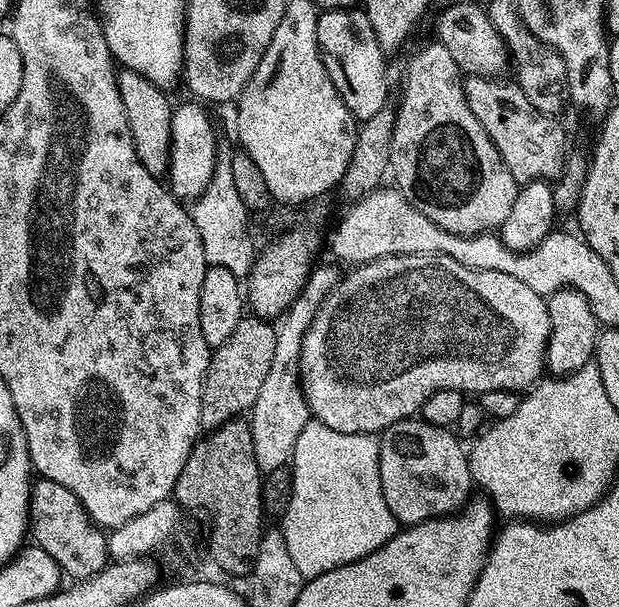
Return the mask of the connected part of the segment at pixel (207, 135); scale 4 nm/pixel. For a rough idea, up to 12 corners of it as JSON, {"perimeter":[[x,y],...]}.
{"perimeter":[[201,102],[177,104],[168,186],[193,201],[218,168],[214,123]]}

